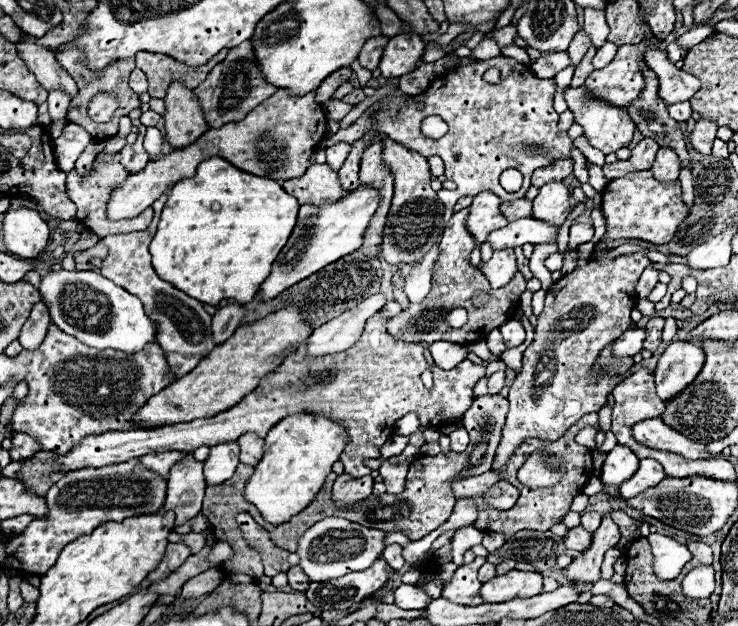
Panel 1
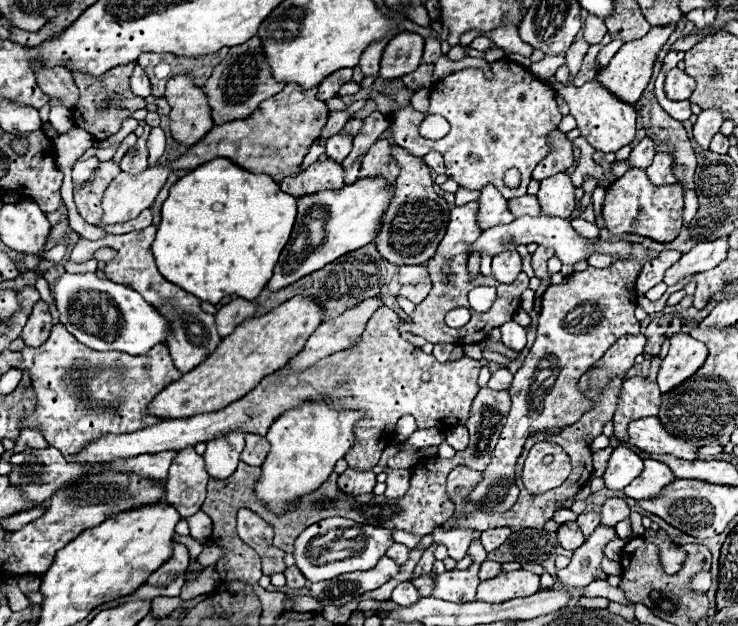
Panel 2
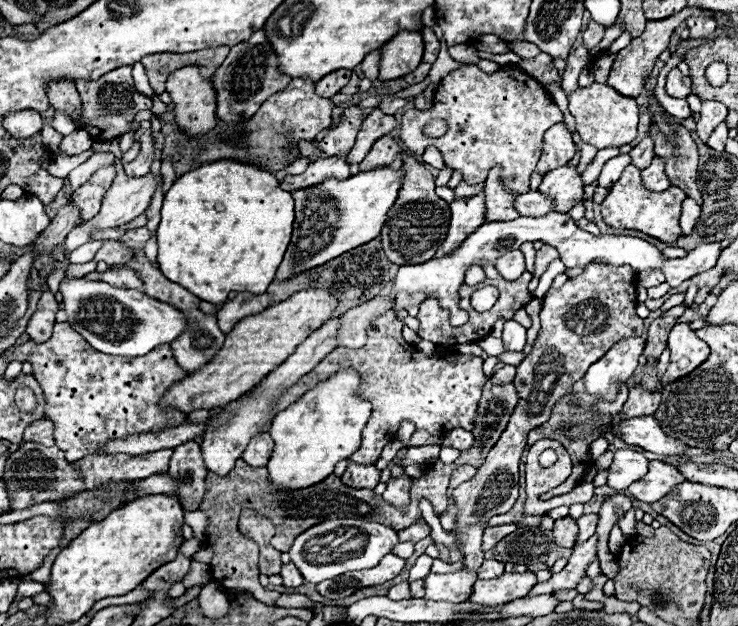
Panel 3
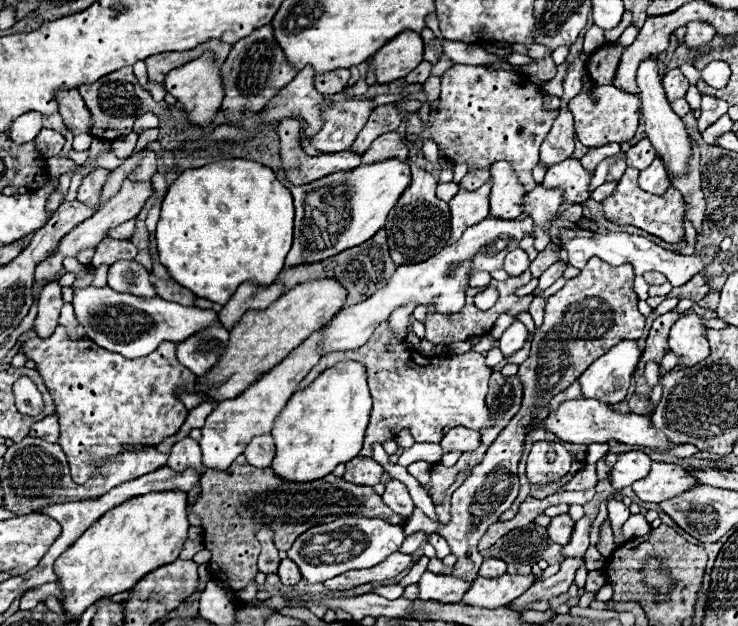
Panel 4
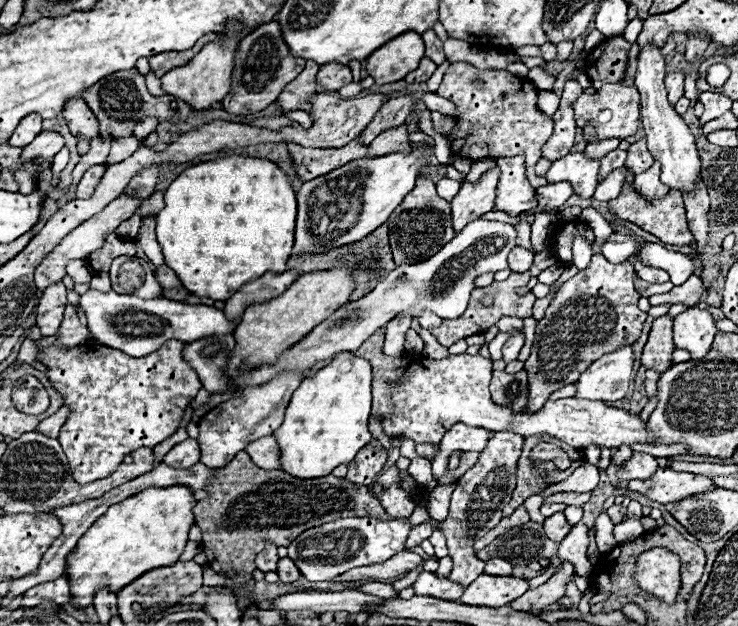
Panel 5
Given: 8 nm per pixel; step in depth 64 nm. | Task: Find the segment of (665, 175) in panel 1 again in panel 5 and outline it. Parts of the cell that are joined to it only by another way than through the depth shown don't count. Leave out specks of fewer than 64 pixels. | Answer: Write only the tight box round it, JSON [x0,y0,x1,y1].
[634,162,668,198]

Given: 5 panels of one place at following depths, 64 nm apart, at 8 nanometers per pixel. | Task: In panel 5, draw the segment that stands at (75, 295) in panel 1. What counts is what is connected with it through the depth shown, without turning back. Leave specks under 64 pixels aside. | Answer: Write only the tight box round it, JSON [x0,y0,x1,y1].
[80,288,238,356]

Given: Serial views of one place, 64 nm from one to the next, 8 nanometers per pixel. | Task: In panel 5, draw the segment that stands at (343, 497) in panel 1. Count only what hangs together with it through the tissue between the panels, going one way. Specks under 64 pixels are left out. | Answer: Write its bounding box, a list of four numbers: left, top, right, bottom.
[348,444,388,484]

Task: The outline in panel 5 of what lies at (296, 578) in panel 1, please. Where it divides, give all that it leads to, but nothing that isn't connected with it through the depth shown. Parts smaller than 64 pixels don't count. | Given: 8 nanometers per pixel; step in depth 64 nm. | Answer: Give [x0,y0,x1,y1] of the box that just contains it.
[276,558,300,582]

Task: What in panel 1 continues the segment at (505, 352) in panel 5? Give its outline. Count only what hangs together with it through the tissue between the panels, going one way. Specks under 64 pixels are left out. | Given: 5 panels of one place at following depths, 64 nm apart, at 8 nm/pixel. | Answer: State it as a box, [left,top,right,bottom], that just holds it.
[500,320,526,348]

